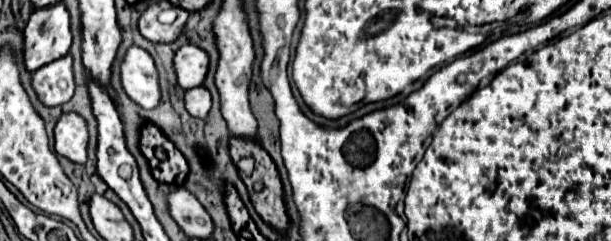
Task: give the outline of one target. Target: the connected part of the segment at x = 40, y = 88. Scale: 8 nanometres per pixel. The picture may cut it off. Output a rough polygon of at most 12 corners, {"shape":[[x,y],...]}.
{"shape":[[71,55],[31,75],[45,107],[73,97]]}

